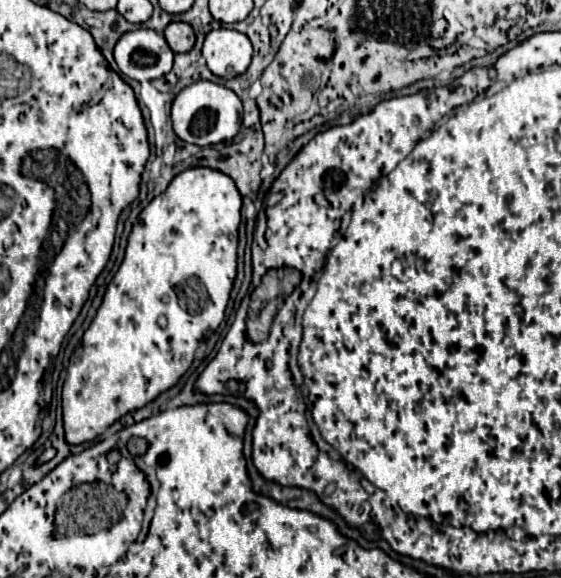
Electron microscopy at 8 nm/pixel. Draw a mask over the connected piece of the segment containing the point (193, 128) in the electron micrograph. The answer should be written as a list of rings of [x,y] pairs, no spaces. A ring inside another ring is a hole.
[[[198,80],[182,88],[180,94],[174,98],[170,118],[172,118],[174,132],[180,140],[198,146],[210,146],[210,144],[230,140],[238,134],[240,112],[242,112],[242,102],[230,88],[208,80]]]

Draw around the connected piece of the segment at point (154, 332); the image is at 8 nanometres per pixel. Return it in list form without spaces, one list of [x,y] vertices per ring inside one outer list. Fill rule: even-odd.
[[[188,168],[182,174],[176,174],[172,178],[172,182],[168,184],[166,192],[162,196],[156,196],[138,216],[138,222],[132,226],[132,232],[128,236],[128,244],[126,244],[126,254],[124,260],[118,268],[118,272],[114,274],[112,282],[106,288],[106,294],[102,298],[102,304],[90,324],[90,328],[84,332],[82,336],[82,356],[72,362],[68,366],[68,376],[64,382],[64,390],[62,390],[62,412],[64,412],[64,430],[66,430],[66,440],[70,444],[82,444],[86,440],[94,440],[96,436],[100,436],[110,424],[114,424],[118,418],[122,418],[126,412],[138,410],[144,404],[148,404],[150,400],[154,400],[160,392],[168,390],[170,386],[174,386],[178,382],[178,378],[188,370],[188,366],[194,360],[194,352],[198,350],[202,338],[206,332],[212,332],[220,326],[222,318],[224,318],[224,310],[230,298],[230,290],[232,290],[232,282],[236,276],[236,242],[228,240],[228,234],[236,234],[238,224],[240,224],[240,206],[242,206],[242,198],[238,194],[238,188],[234,186],[234,180],[226,174],[222,174],[220,170],[212,170],[212,168]]]

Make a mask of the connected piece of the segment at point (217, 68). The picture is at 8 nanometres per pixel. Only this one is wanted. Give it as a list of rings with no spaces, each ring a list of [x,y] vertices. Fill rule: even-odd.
[[[218,28],[206,34],[202,56],[216,76],[234,78],[250,66],[252,44],[246,34],[232,28]]]

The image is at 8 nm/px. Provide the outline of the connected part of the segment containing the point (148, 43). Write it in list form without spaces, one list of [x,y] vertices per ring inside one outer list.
[[[150,28],[126,32],[114,46],[114,60],[120,72],[138,82],[168,74],[172,70],[172,58],[172,50],[164,36]]]

